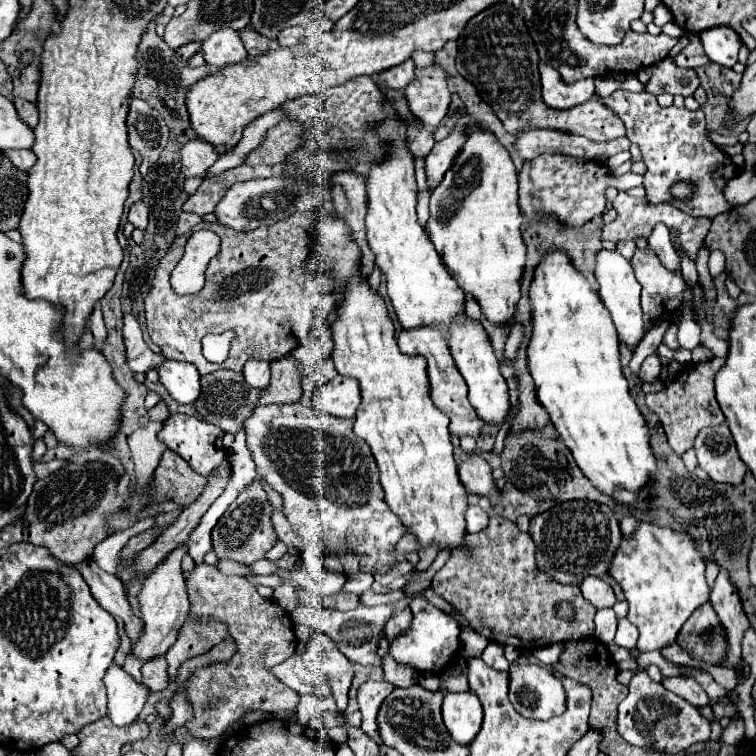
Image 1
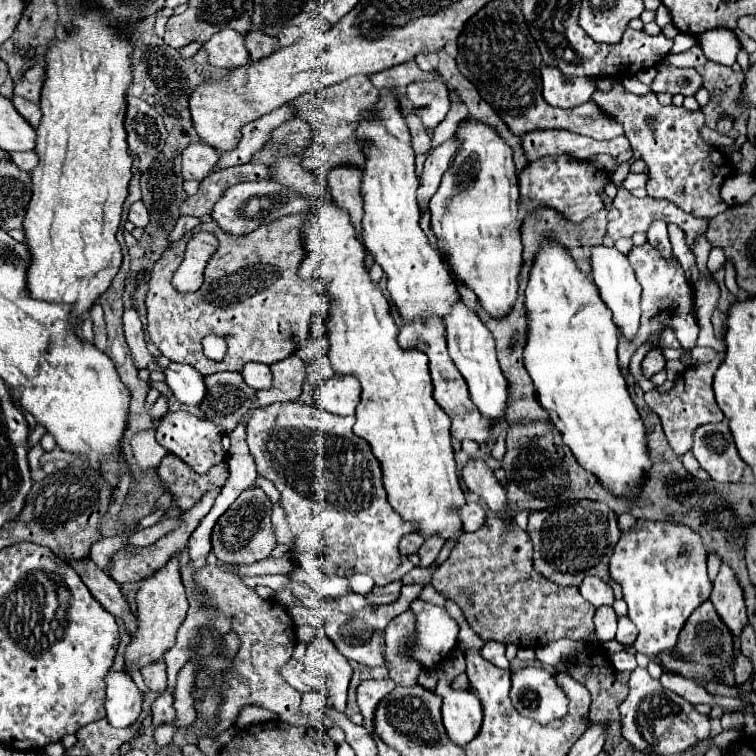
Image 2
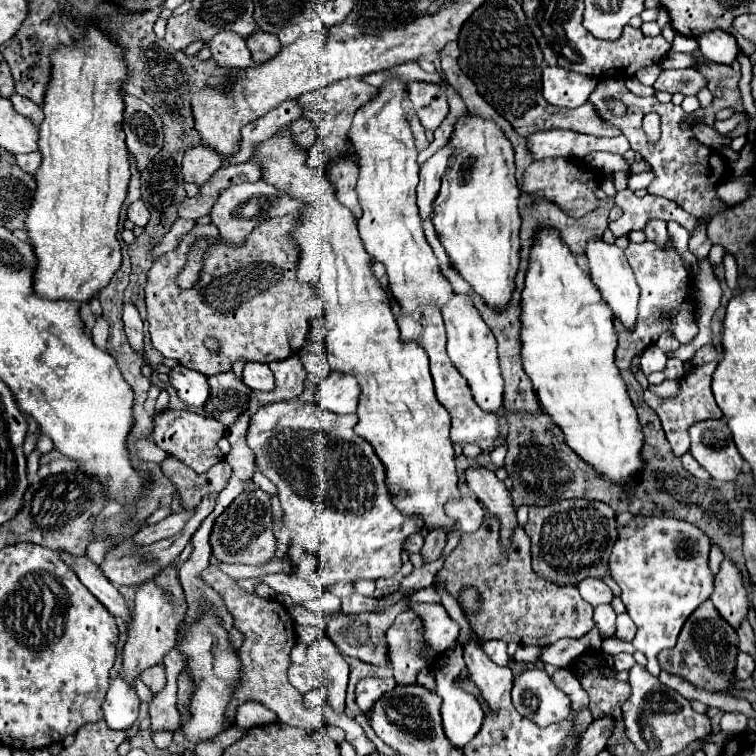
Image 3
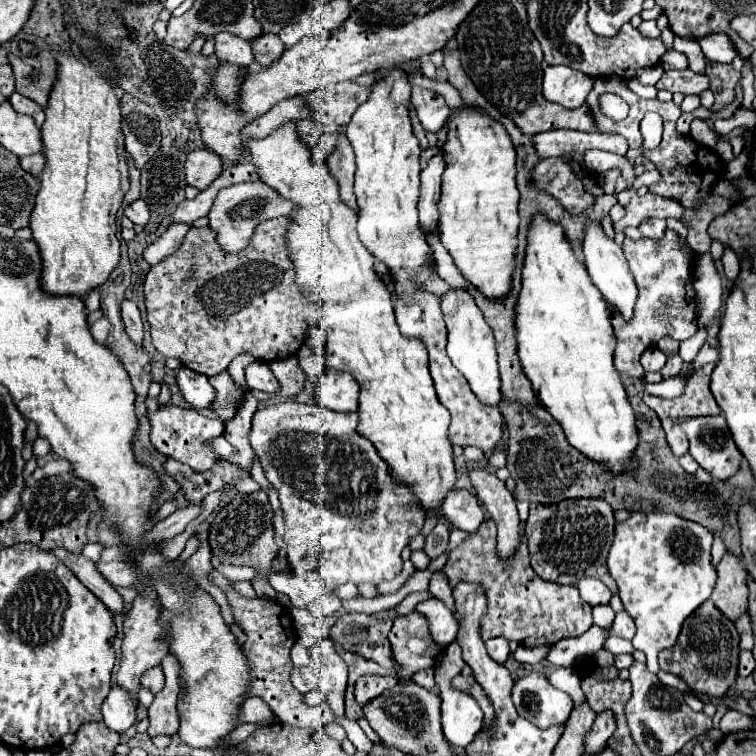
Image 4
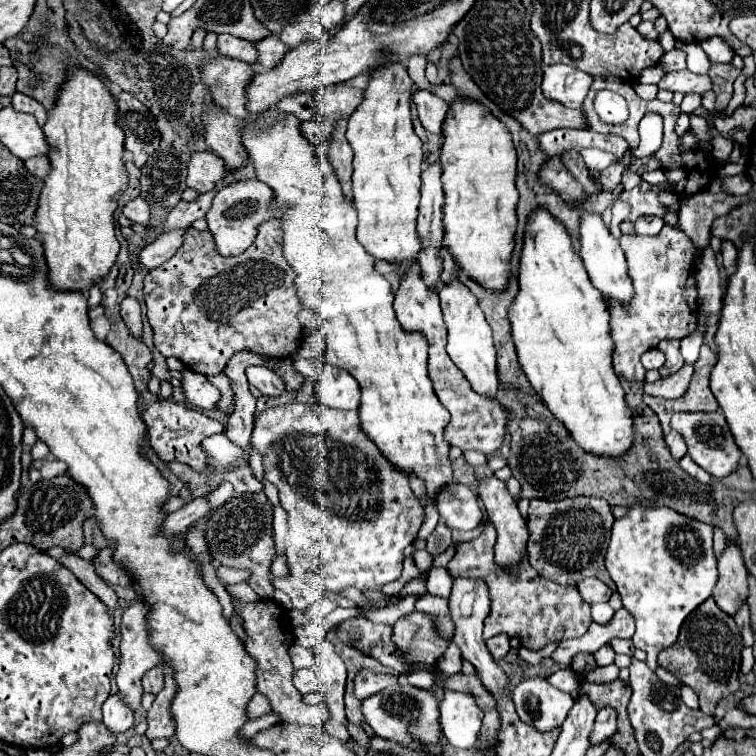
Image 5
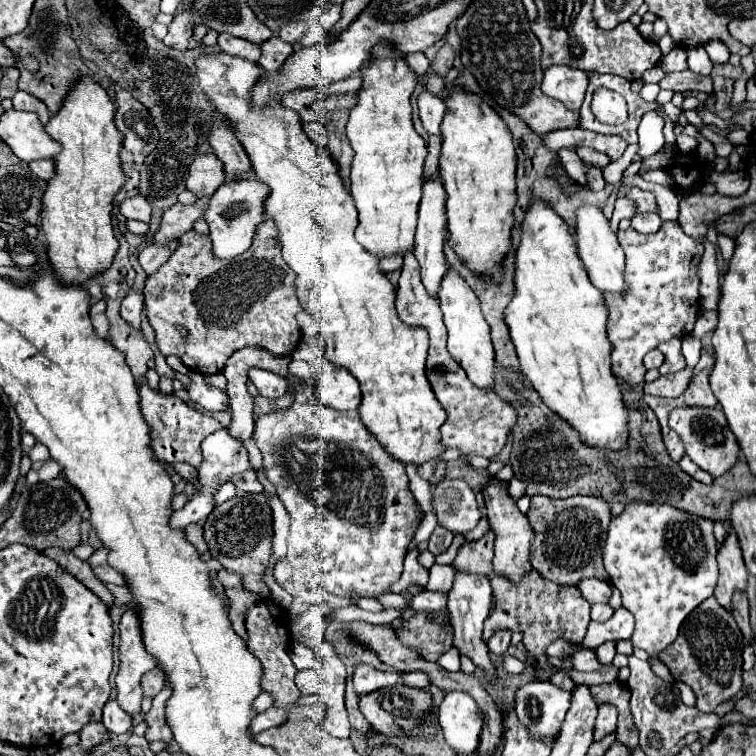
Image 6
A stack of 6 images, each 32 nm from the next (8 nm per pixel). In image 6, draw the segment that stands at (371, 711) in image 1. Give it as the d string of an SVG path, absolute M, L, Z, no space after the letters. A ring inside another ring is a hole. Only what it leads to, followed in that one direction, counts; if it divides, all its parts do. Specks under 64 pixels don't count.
M356 664L352 680L354 680L356 694L362 696L362 694L368 694L368 692L384 688L384 686L394 686L398 682L398 674L376 670L376 668L366 666L366 664Z

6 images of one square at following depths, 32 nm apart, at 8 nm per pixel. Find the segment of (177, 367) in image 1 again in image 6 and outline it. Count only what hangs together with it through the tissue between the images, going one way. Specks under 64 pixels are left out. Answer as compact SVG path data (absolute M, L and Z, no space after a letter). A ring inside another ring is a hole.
M192 372L190 374L190 388L188 388L188 394L192 398L192 402L196 402L198 406L202 406L204 410L210 410L210 412L226 412L230 408L230 402L228 402L228 394L220 388L214 388L214 386L208 386L204 380L202 380L202 374L198 372Z

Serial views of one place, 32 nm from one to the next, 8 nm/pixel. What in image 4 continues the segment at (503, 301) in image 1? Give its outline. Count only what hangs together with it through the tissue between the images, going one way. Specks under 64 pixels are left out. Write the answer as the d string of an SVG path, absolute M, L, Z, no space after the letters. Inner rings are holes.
M462 106L446 122L448 134L442 146L446 170L442 174L442 198L440 198L440 242L454 258L462 276L474 284L484 296L502 298L510 290L514 272L514 252L518 234L518 188L516 188L516 152L506 128L490 118L482 108Z

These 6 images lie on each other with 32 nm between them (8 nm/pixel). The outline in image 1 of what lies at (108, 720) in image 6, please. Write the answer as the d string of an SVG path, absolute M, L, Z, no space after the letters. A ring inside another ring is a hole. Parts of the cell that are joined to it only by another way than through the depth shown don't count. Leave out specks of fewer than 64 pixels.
M110 666L104 684L108 688L108 718L116 726L132 724L148 698L148 688L134 682L134 678L118 666Z

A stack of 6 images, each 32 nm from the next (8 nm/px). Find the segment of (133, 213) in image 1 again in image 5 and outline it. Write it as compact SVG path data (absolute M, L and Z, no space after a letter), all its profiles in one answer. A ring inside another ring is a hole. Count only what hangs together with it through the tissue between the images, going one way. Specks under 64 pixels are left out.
M140 196L134 198L134 200L130 200L130 202L122 208L122 214L124 214L128 220L140 222L140 224L148 224L148 220L150 220L150 208L148 208L146 200L140 198Z

